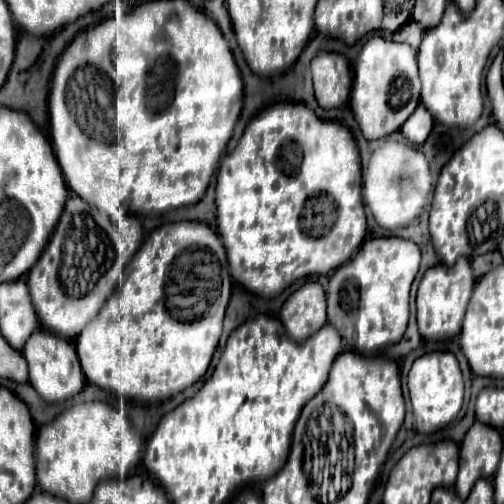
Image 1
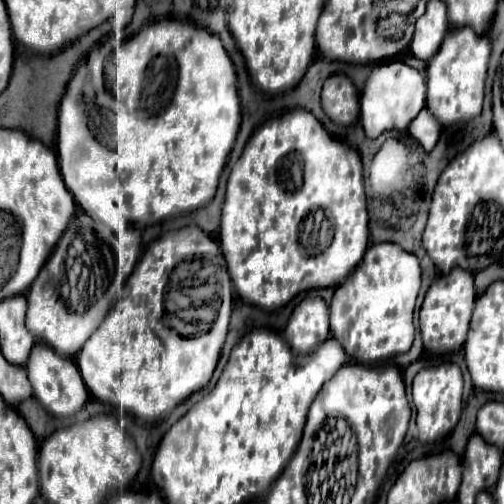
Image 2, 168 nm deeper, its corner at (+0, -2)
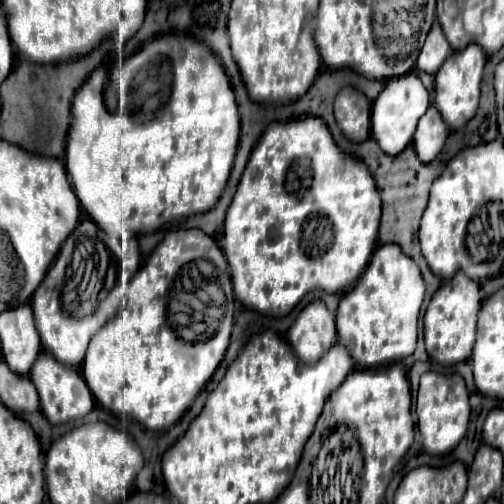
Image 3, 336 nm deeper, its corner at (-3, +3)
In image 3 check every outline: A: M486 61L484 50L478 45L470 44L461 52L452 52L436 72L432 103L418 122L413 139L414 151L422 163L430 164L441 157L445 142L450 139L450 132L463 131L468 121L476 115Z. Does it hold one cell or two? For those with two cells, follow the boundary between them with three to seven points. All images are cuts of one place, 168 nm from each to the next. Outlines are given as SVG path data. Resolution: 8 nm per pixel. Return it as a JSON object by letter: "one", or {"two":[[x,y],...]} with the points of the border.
{"A":{"two":[[432,103],[441,118],[449,132]]}}

